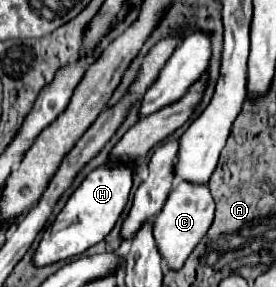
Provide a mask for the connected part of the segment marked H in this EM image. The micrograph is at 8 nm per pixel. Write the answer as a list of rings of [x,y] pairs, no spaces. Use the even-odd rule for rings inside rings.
[[[105,162],[97,170],[93,170],[81,186],[71,194],[65,208],[57,214],[53,224],[49,224],[43,232],[43,238],[33,254],[33,266],[49,266],[59,260],[75,258],[83,254],[87,248],[101,242],[119,220],[133,184],[133,166],[119,162]]]

